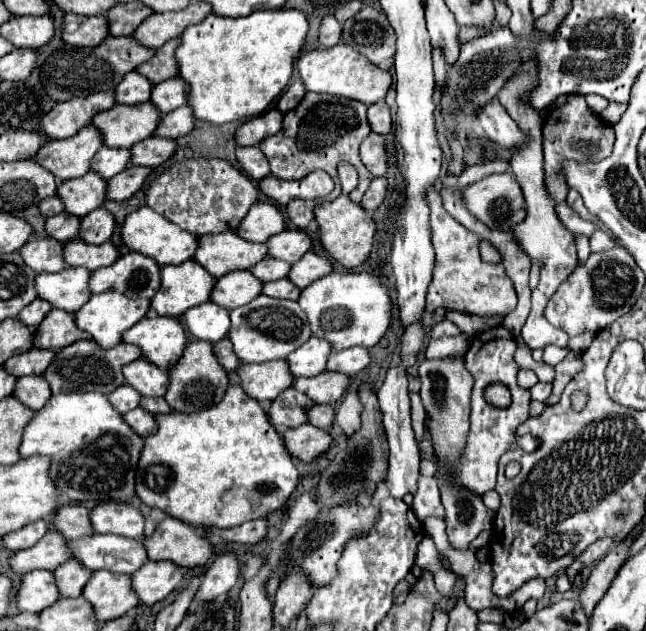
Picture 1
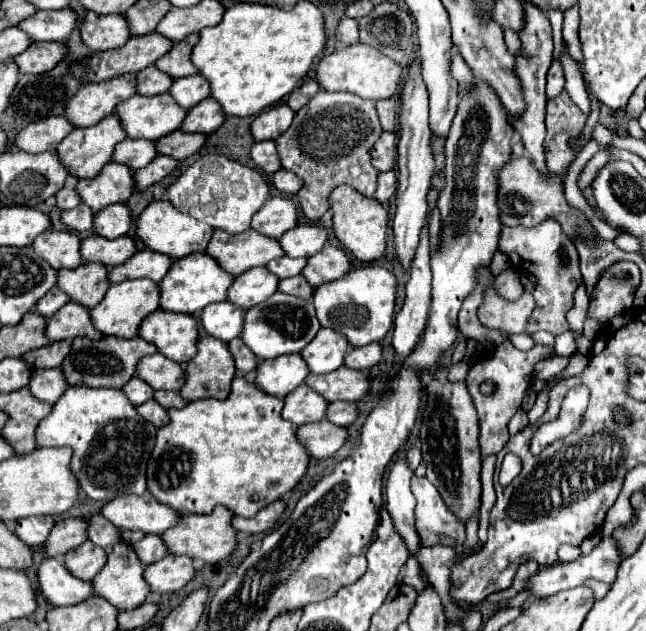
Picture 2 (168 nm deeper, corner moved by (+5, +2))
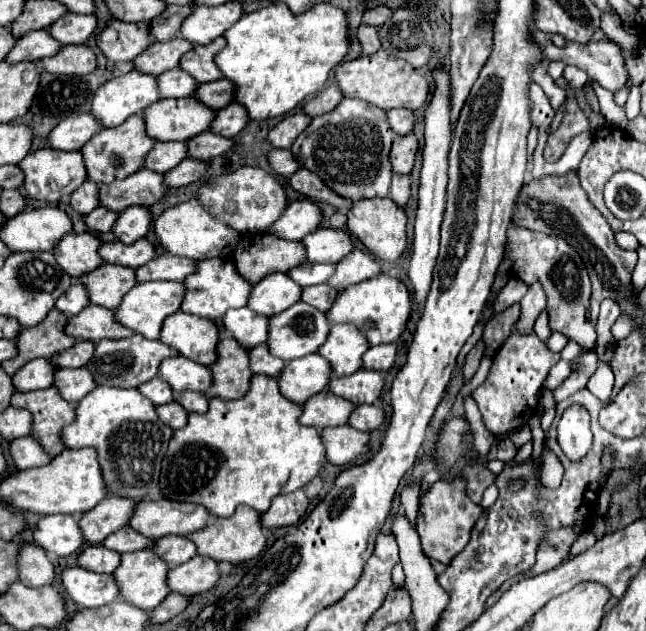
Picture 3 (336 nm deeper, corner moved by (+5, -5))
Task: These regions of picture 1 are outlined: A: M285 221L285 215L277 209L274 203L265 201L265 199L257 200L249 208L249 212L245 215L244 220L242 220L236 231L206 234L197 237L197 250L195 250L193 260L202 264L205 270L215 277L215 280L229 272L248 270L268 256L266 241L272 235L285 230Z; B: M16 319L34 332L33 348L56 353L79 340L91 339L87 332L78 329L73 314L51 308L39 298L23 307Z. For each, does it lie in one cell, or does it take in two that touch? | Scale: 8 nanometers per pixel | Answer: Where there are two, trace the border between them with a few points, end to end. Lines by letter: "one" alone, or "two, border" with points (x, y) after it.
A: two, border (235, 232), (242, 238), (252, 242), (265, 243)
B: two, border (52, 308), (41, 320), (33, 331)

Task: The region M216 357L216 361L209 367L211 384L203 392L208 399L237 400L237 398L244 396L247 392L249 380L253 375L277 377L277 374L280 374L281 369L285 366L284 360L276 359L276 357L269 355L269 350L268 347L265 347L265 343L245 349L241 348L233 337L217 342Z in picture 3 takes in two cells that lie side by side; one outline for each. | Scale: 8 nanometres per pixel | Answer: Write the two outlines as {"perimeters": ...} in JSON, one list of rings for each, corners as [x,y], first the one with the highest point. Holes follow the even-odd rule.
{"perimeters":[[[[233,337],[219,340],[216,345],[216,361],[210,365],[211,384],[204,395],[221,400],[237,400],[244,396],[252,378],[249,371],[247,349],[241,348]]],[[[265,343],[257,344],[253,348],[247,349],[247,356],[249,361],[249,371],[253,375],[264,375],[268,377],[277,377],[282,368],[284,368],[284,360],[276,359],[276,357],[269,355],[268,347]]]]}

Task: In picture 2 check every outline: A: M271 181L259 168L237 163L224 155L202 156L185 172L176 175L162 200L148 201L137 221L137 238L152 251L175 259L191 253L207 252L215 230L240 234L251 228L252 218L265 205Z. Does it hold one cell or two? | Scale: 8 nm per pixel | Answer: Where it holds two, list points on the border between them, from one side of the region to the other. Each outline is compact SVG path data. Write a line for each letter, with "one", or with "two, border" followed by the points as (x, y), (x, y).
A: two, border (164, 199), (169, 200), (178, 209), (189, 213), (195, 219), (202, 220), (215, 229)

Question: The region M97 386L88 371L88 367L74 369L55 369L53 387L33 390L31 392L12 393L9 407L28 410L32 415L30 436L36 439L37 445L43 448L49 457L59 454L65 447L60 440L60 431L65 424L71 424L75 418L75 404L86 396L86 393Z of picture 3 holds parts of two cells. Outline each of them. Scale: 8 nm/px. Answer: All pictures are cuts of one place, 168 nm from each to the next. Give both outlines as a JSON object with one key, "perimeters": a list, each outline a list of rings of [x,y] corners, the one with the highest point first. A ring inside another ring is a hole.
{"perimeters":[[[[88,367],[55,369],[53,387],[69,404],[75,405],[95,386],[97,384],[94,383]]],[[[54,387],[31,392],[12,393],[9,407],[28,410],[32,415],[30,436],[43,448],[49,457],[59,454],[65,447],[60,440],[60,431],[75,418],[75,405],[59,396]]]]}

